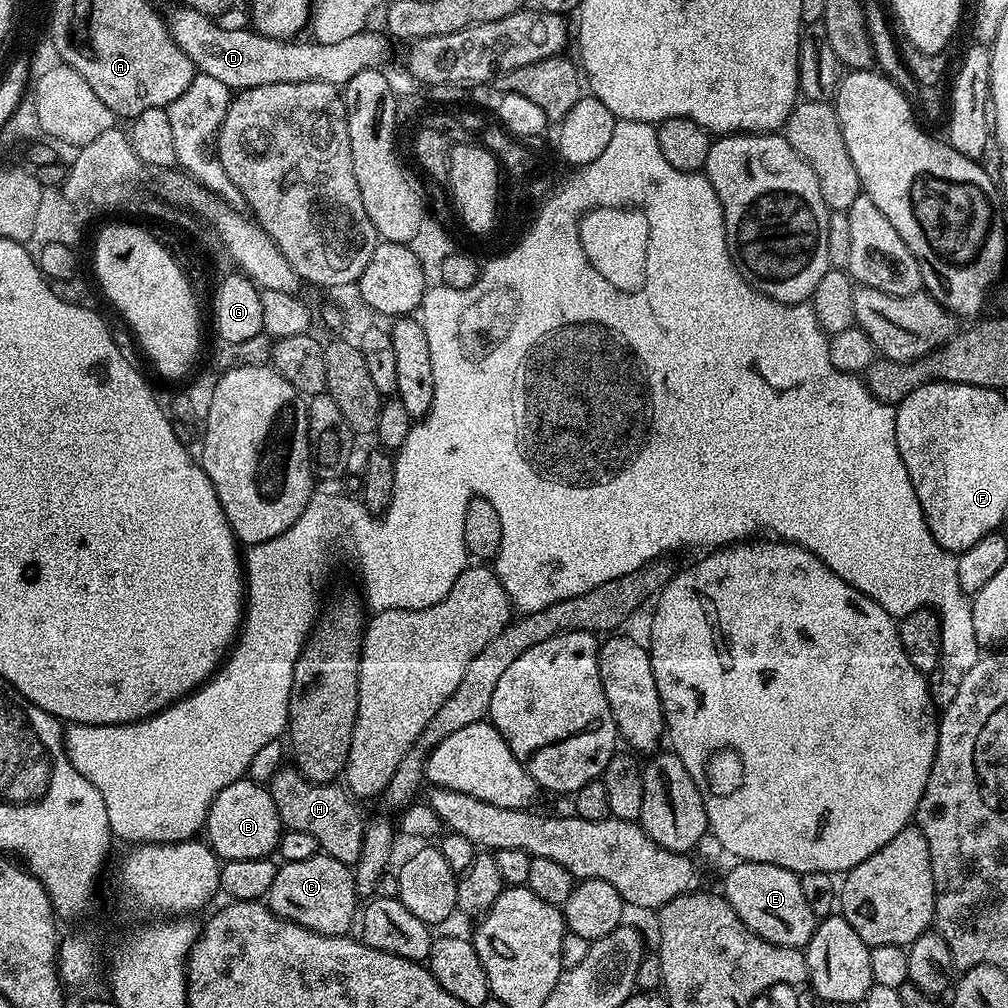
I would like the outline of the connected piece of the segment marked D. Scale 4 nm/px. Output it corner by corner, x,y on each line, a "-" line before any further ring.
177,6
172,13
167,13
166,23
169,36
172,36
178,47
191,58
195,71
210,78
218,78
218,82
222,82
233,90
274,86
282,82
314,82
315,80
343,86
350,82
350,78
354,78
354,74
362,70
380,68
383,60
388,56
388,44
390,45
389,37
383,31
380,33
371,32
371,30
353,34
351,38
342,38
342,42
329,44
315,42
296,44
300,42
274,40
269,36
260,35
248,26
238,30
224,30
213,17
203,16
198,10
183,6

